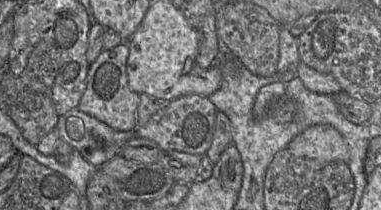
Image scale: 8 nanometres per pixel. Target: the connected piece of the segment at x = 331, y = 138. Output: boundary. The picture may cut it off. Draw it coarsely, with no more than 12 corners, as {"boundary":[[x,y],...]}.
{"boundary":[[318,124],[287,147],[296,157],[344,161],[349,149],[332,126]]}

